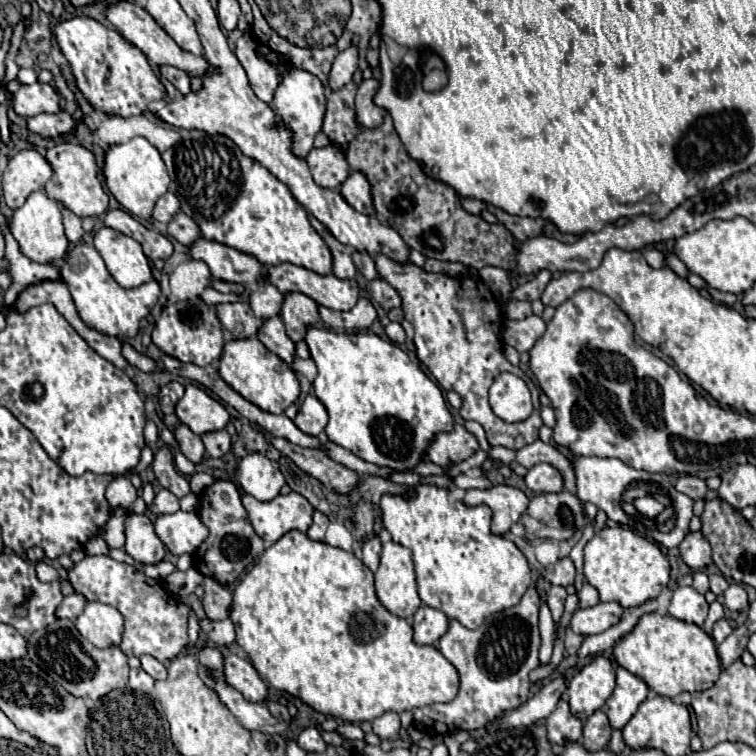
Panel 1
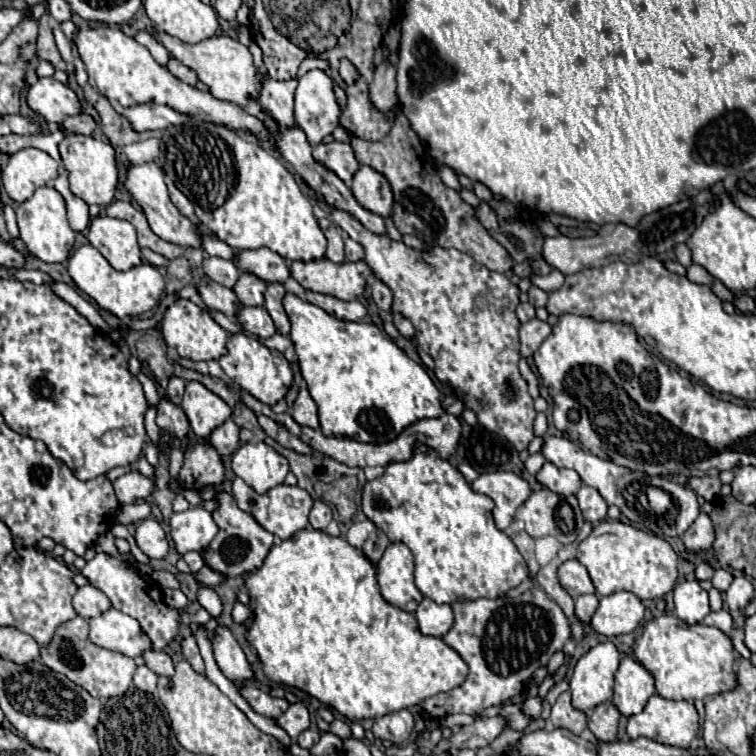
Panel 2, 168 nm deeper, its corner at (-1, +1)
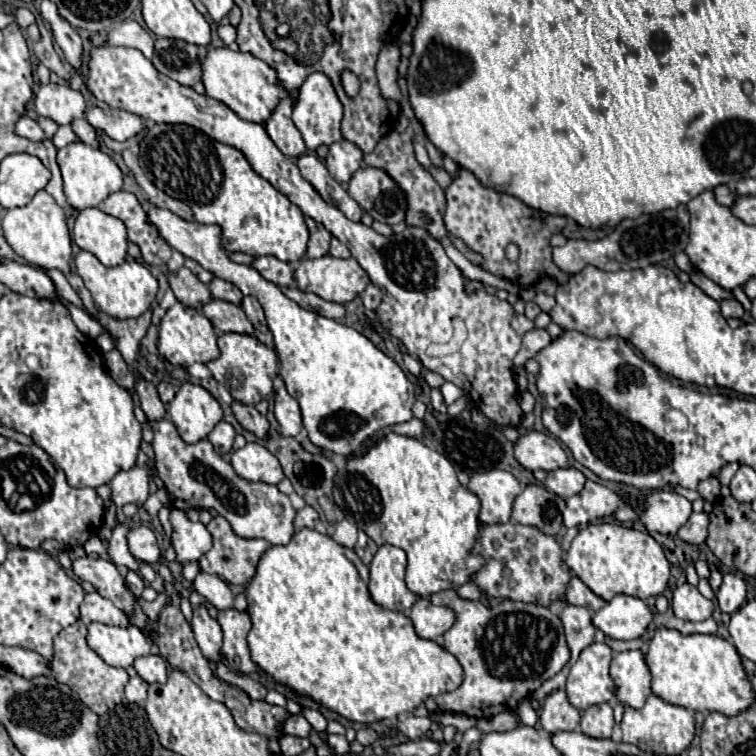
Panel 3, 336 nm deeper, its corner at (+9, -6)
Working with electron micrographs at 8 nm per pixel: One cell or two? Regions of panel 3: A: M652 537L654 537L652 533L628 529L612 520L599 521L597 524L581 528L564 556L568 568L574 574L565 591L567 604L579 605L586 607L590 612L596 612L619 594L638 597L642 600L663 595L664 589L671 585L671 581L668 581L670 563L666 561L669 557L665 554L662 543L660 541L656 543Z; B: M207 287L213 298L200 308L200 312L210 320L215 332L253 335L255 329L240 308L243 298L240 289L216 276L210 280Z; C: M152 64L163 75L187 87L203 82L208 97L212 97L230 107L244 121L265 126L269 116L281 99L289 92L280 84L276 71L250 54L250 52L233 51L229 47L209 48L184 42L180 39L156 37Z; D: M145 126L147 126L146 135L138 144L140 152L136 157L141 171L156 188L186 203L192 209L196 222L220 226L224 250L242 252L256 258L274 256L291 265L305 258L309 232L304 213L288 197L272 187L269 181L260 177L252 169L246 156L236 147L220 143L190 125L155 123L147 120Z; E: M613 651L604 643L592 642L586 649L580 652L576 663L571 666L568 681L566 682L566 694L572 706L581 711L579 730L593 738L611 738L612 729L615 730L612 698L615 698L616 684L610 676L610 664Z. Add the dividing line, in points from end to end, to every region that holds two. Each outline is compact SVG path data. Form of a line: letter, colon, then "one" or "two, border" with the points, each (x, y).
A: two, border (573, 575), (577, 576), (591, 590), (607, 601)
B: two, border (212, 298), (228, 300), (239, 305)
C: two, border (210, 48), (200, 64), (202, 69), (201, 81)
D: one
E: two, border (610, 702), (604, 701), (592, 704), (581, 712)

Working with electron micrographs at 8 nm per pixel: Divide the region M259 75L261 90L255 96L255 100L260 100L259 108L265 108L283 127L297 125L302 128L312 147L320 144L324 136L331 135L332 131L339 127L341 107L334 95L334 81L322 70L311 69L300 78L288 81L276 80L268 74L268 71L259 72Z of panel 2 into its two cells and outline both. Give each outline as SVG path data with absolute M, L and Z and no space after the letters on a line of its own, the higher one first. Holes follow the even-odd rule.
M309 70L297 78L294 93L295 125L306 133L312 147L339 127L341 107L336 102L333 79L322 70Z
M268 71L259 72L261 90L255 96L260 100L259 108L265 108L283 127L295 125L294 93L297 79L280 81L272 78Z

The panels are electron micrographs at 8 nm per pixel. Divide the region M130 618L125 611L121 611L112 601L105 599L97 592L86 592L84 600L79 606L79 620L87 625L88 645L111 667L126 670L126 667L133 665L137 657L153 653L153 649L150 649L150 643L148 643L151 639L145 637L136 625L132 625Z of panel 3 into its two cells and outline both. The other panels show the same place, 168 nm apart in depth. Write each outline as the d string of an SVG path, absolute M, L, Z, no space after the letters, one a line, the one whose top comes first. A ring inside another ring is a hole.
M86 592L79 606L79 620L87 626L92 622L98 622L126 628L131 624L130 618L125 611L121 611L112 601L105 599L97 592Z
M92 622L87 631L88 645L111 667L126 670L137 657L153 653L148 643L151 639L145 637L136 625L124 628Z

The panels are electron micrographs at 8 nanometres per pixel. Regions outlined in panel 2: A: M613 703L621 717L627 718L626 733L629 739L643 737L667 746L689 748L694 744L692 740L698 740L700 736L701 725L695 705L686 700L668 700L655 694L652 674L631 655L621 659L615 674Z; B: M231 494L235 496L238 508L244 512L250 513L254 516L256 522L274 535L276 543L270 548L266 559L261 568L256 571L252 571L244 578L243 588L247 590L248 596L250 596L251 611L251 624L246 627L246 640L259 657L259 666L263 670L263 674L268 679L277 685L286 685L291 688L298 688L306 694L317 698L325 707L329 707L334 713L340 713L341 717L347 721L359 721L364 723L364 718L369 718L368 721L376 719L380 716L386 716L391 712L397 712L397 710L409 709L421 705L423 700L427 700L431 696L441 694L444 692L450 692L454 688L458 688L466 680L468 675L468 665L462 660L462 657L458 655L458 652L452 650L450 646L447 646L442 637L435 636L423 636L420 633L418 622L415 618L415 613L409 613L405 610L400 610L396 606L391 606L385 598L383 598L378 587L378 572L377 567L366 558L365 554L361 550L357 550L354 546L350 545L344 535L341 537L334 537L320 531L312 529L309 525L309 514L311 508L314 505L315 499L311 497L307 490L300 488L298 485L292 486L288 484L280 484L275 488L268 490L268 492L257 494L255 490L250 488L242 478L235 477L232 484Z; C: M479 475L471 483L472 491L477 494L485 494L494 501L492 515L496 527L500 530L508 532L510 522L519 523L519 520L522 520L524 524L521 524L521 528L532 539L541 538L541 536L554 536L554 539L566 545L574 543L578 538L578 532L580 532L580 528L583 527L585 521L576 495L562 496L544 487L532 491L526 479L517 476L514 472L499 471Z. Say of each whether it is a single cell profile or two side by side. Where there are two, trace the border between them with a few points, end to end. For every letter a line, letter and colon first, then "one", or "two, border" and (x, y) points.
A: two, border (654, 694), (647, 700), (640, 711), (627, 719)
B: two, border (310, 526), (298, 529), (285, 539), (276, 540)
C: two, border (532, 491), (515, 511), (514, 518), (516, 521)

